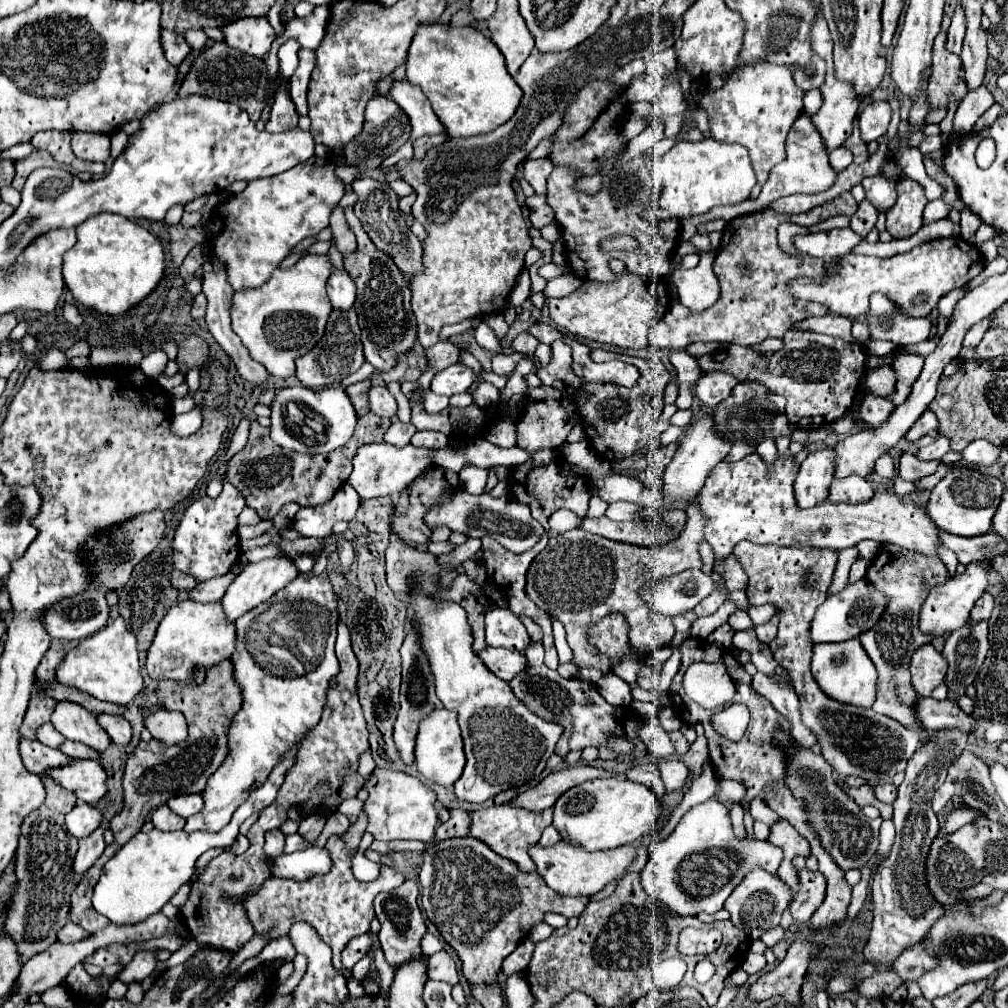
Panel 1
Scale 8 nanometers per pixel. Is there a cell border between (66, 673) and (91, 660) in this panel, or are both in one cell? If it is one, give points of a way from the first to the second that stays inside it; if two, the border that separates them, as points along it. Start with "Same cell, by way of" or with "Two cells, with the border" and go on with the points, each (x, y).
Same cell, by way of (77, 662)

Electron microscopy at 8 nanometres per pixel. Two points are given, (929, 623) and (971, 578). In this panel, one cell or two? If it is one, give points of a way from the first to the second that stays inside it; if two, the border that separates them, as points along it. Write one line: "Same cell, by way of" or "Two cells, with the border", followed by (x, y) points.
Same cell, by way of (947, 601)

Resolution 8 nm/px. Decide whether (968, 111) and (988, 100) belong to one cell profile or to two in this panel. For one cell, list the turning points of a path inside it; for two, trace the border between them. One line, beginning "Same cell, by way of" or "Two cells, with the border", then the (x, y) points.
Same cell, by way of (970, 113)

